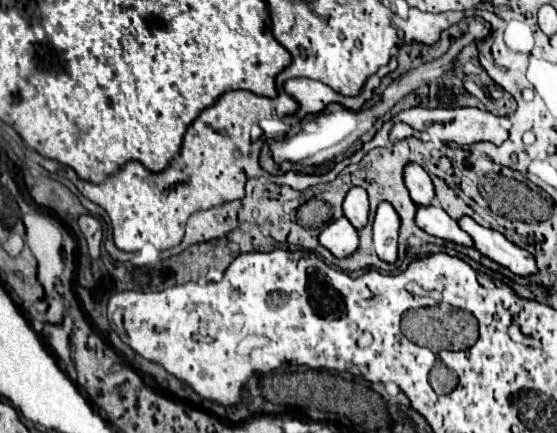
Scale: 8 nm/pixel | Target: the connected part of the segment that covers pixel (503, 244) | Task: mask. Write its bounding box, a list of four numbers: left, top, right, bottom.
[457,216,537,276]

